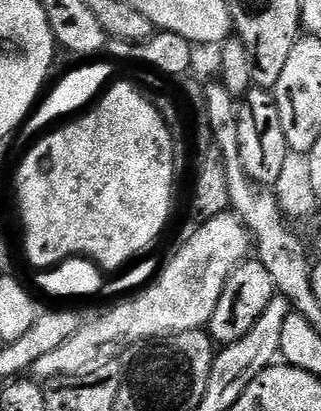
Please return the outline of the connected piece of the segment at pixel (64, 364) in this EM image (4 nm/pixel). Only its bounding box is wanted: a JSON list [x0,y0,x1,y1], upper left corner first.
[33,212,252,380]

